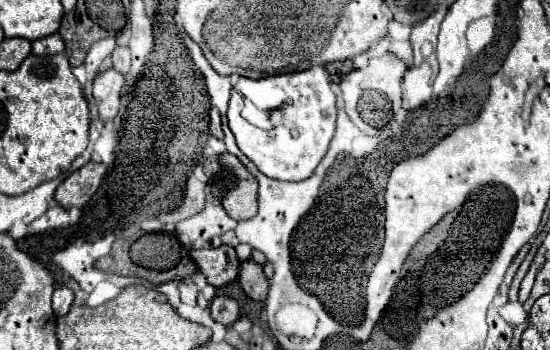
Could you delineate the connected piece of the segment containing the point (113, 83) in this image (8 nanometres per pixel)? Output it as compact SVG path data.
M109 68L95 76L93 80L93 96L99 108L99 120L109 122L115 118L119 110L119 92L123 86L123 74L115 68Z

